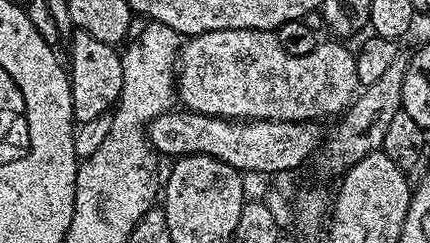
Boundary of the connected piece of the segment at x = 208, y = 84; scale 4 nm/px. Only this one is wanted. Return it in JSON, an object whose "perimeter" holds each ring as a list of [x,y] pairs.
{"perimeter":[[[209,30],[207,34],[196,34],[187,37],[181,43],[181,53],[176,65],[176,98],[186,110],[191,110],[197,114],[207,114],[213,118],[233,118],[235,120],[269,120],[271,122],[313,122],[323,120],[322,118],[333,119],[341,115],[346,107],[354,101],[360,83],[356,74],[355,51],[349,50],[349,45],[338,40],[319,41],[312,52],[306,56],[292,56],[284,50],[278,43],[277,33],[269,30]]]}

